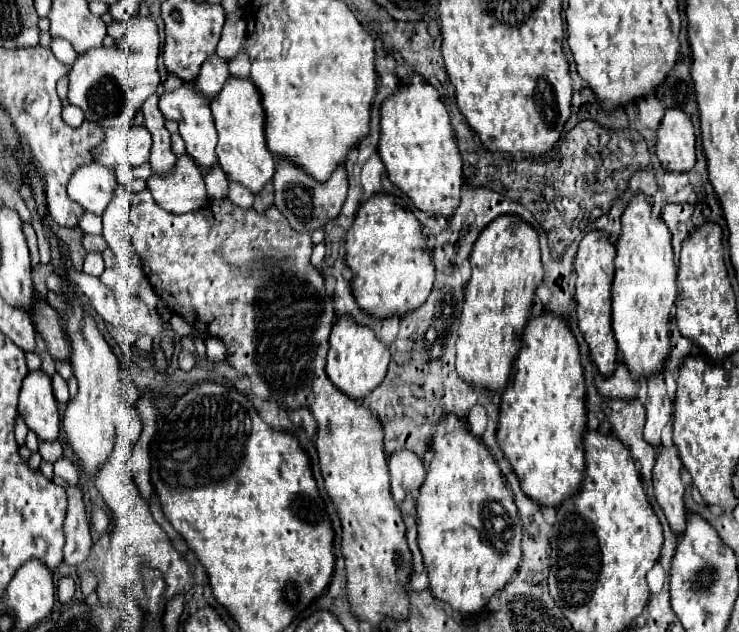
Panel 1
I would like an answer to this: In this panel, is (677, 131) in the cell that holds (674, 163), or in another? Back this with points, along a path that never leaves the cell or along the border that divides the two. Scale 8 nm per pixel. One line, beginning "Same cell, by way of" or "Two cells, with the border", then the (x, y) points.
Same cell, by way of (673, 147)

